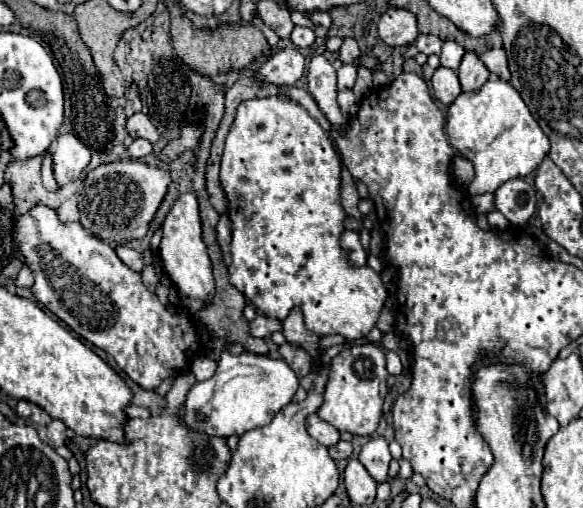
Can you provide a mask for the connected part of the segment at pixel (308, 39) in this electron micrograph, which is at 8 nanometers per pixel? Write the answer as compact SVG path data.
M294 26L290 40L292 40L292 44L296 44L298 48L308 48L308 46L312 46L312 44L314 44L316 34L314 34L314 30L310 30L310 28Z

